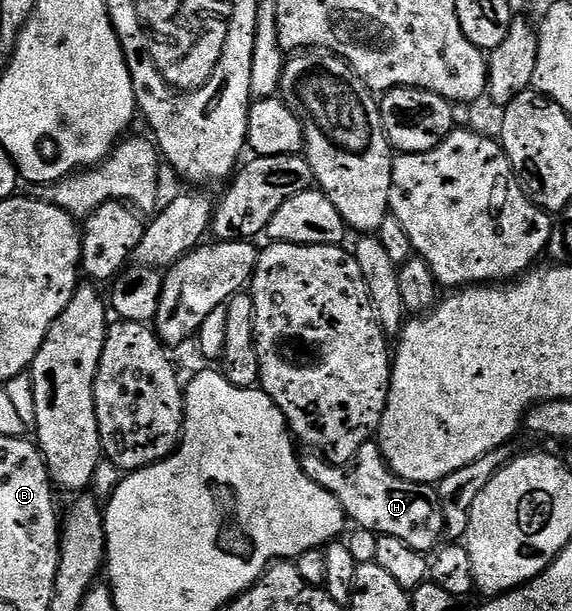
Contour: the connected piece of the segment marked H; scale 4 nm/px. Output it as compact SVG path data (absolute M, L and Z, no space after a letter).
M368 441L348 463L328 463L318 451L308 450L302 456L303 472L321 485L343 507L348 520L355 519L356 528L373 531L376 536L388 535L413 545L413 549L431 553L444 538L444 514L441 512L439 492L432 484L405 481L394 475L383 459L378 442Z

